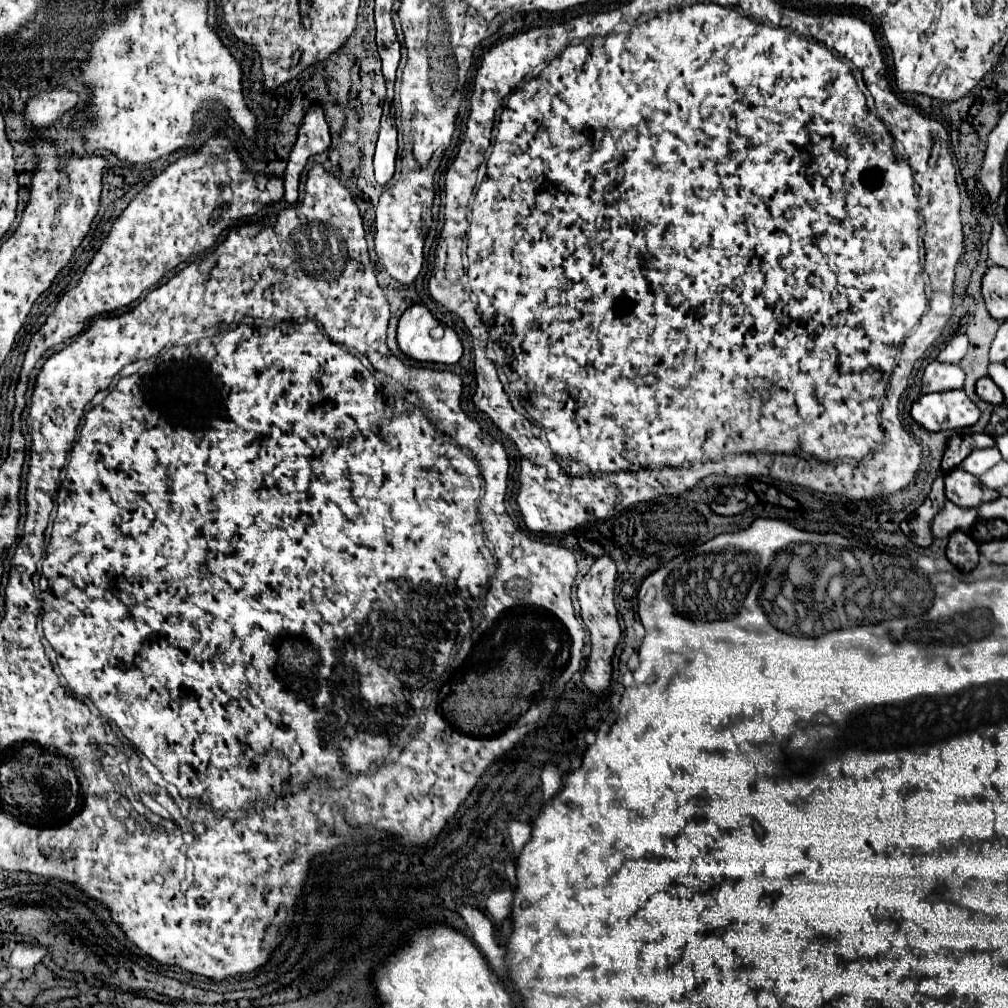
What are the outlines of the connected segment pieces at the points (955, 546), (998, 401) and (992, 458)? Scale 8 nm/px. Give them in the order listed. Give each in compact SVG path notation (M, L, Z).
M955 530L949 536L949 544L947 544L947 558L949 562L961 570L961 572L971 572L977 562L979 562L979 546L961 530Z
M985 376L985 378L981 378L981 380L977 382L977 394L979 394L985 402L989 402L989 404L993 404L993 406L1001 406L1001 404L1005 402L1003 392L995 386L995 382L991 382L989 376Z
M983 448L983 450L975 450L971 452L963 462L961 462L961 468L973 476L981 476L985 474L987 470L991 470L997 462L1001 460L1001 454L999 450L993 448Z

